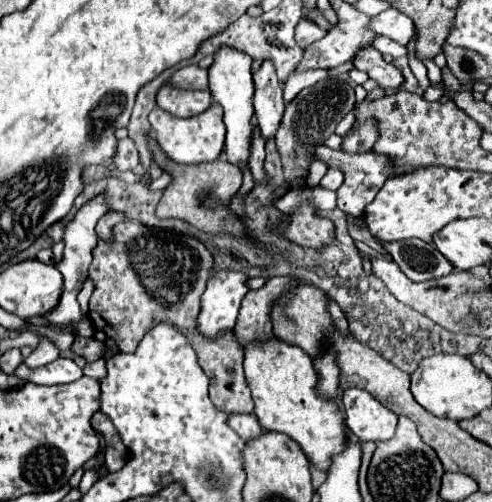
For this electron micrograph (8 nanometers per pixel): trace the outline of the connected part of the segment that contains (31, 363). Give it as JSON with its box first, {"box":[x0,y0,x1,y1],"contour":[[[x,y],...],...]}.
{"box":[25,335,59,369],"contour":[[[41,335],[41,343],[39,347],[25,359],[25,365],[31,367],[31,369],[37,369],[37,367],[43,367],[51,361],[55,361],[59,357],[59,351],[53,347],[53,343]]]}

